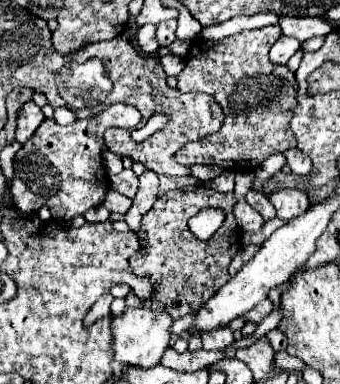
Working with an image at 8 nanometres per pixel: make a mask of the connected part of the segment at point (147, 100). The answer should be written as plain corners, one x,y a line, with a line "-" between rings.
112,39
112,41
102,41
102,43
92,43
90,47
86,47
84,51
84,57
86,61
92,59
92,57
100,57
102,63
104,63
104,69
106,69
106,75
110,77
110,81
114,83
112,91
108,93
106,101
100,103
98,107
82,107
82,109
76,109
76,107
70,107
78,119
84,119
84,117
90,117
98,111
102,111
104,107
110,107
114,103
130,103
134,105
140,113
142,113
142,123
144,125
150,115
154,111
162,111
162,113
168,113
170,115
170,121
164,129
156,131
152,137
148,137
146,141
142,143
134,143
130,139
130,129
118,129
118,127
110,127
106,129
106,147
118,155
128,155
132,157
134,161
140,161
146,165
146,169
152,169
156,173
164,173
164,175
172,175
172,177
178,177
178,175
190,175
190,169
184,167
184,165
178,165
174,161
174,153
188,141
194,141
194,139
200,139
200,137
206,137
206,133
214,133
218,131
218,127
222,125
224,121
224,113
222,113
222,107
218,105
218,101
212,99
212,95
206,95
206,93
182,93
178,89
172,89
168,87
166,83
166,73
160,63
156,59
147,58
142,59
134,47
130,47
130,41
128,39

